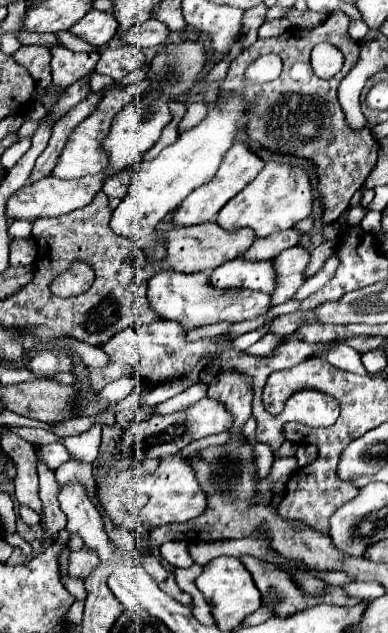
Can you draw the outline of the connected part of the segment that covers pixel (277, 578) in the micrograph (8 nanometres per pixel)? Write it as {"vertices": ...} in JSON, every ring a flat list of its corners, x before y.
{"vertices":[[243,556,241,562,253,574,255,586,261,590,263,604,273,608,277,616,289,616,303,608,327,602,327,604,357,604,357,598,345,596,341,588,333,588,327,594,305,594,301,592,287,572,277,566,271,566,253,556]]}

